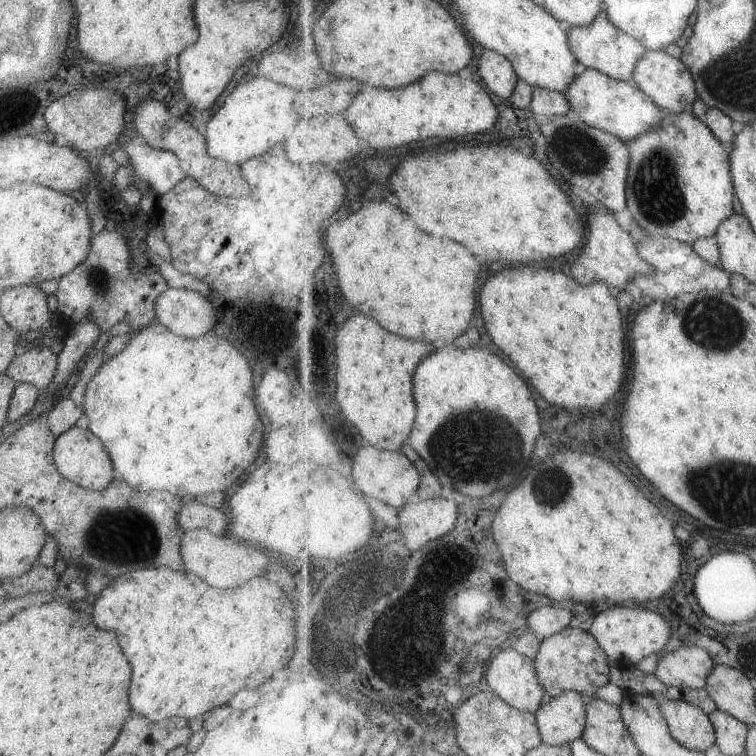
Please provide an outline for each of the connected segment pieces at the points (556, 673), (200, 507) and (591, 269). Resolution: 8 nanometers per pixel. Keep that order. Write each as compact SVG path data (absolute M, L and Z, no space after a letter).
M569 626L560 634L544 638L536 668L542 686L551 697L576 691L591 699L600 688L611 682L610 660L608 652L590 630Z
M198 501L183 504L179 512L179 524L185 531L208 529L211 533L222 536L226 534L228 522L222 508L218 510Z
M590 205L587 209L586 230L588 230L586 244L576 259L578 260L576 266L574 266L574 276L584 286L588 286L588 284L592 286L592 284L604 280L608 286L624 292L624 290L628 291L628 286L636 280L636 276L656 270L652 264L642 258L637 245L638 240L620 226L620 222L616 220L616 216L610 208L603 205Z

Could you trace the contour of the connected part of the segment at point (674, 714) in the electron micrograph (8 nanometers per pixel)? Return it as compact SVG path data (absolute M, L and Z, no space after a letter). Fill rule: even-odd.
M660 697L660 700L674 738L684 746L706 754L708 748L718 744L714 721L702 707L682 699L677 701Z

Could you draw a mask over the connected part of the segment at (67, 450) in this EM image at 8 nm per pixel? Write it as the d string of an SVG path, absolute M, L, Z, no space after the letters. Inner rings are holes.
M74 425L55 437L53 448L55 464L60 474L74 484L91 491L101 491L110 486L114 476L114 465L103 442L88 429Z

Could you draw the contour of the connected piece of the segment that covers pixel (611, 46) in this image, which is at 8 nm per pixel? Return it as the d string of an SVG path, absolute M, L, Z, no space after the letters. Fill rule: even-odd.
M604 10L598 20L592 24L592 26L570 26L570 44L572 45L572 50L574 54L578 56L578 60L583 63L588 69L592 67L596 70L601 70L602 72L608 73L610 76L617 78L618 80L631 81L634 83L634 74L636 74L636 68L638 68L638 62L648 54L650 51L646 48L645 43L640 42L638 38L634 35L628 34L621 28L618 28L616 24L612 22Z

